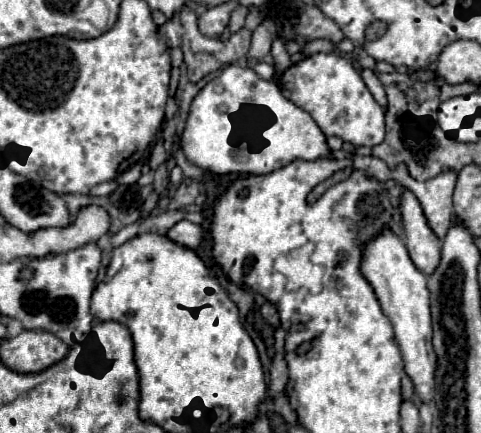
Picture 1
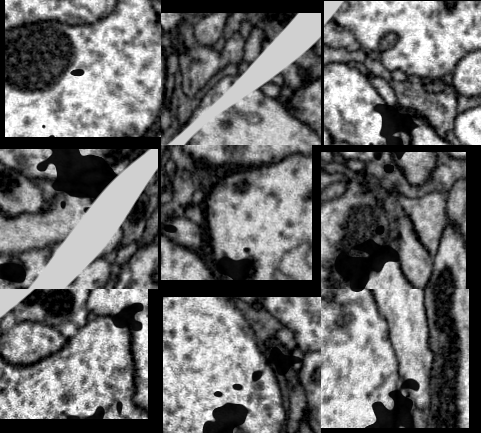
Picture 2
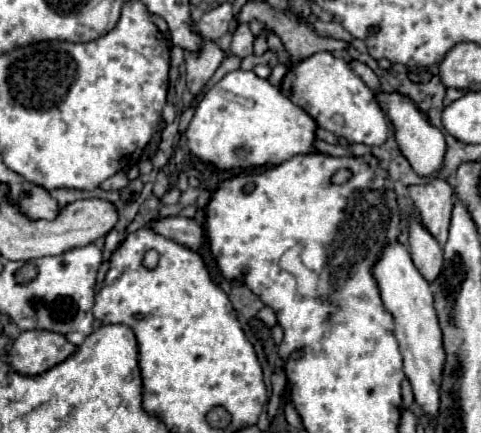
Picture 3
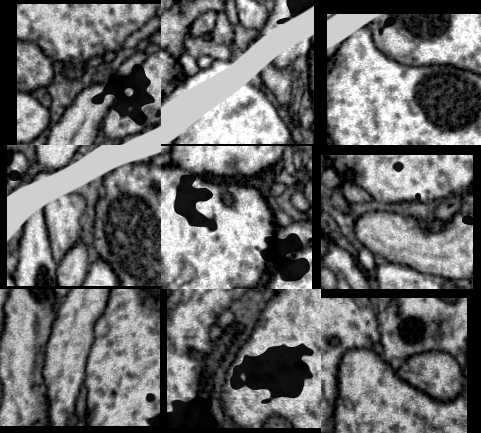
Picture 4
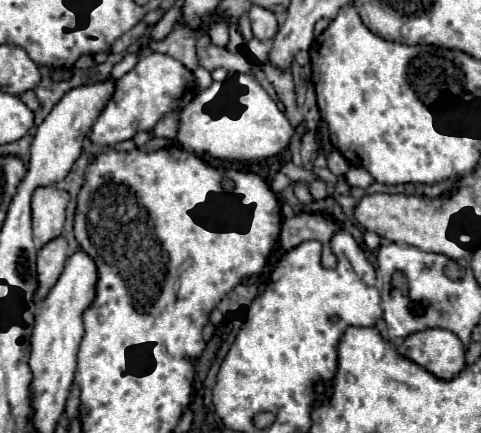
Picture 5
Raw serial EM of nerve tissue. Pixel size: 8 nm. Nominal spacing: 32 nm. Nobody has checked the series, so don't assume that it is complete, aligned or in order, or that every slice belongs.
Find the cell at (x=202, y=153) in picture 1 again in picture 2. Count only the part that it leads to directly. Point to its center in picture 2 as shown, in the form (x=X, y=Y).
(x=248, y=140)

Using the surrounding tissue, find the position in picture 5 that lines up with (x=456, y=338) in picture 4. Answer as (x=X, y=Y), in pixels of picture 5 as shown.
(x=462, y=316)

